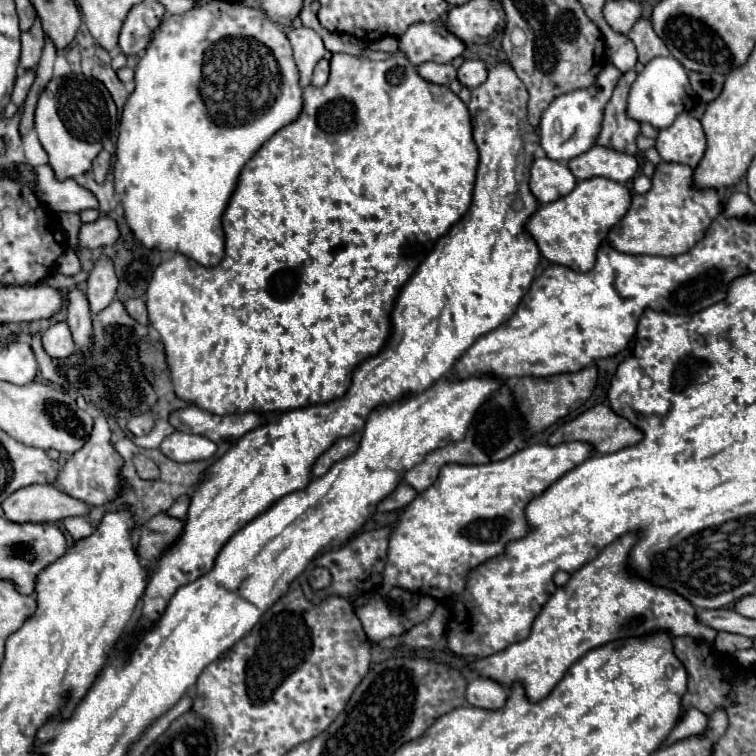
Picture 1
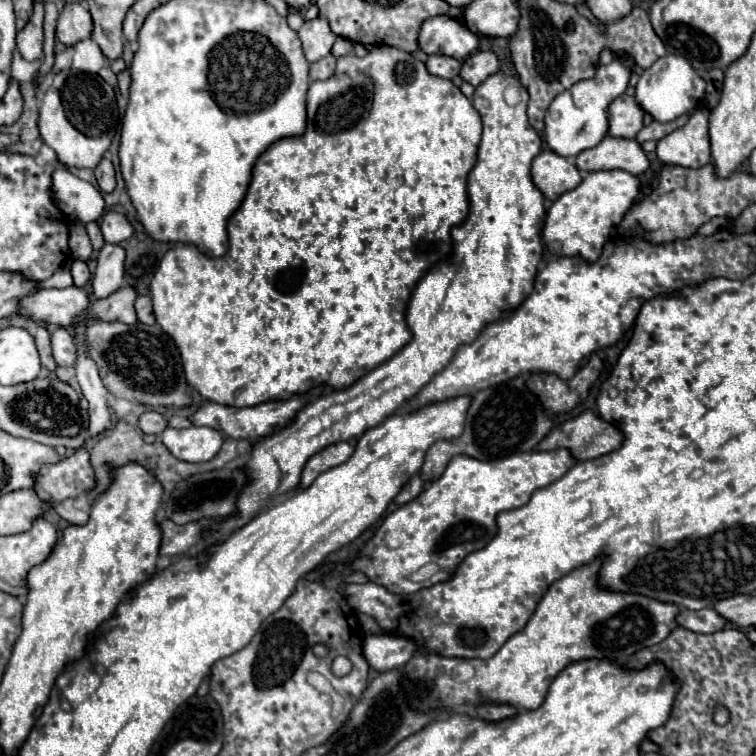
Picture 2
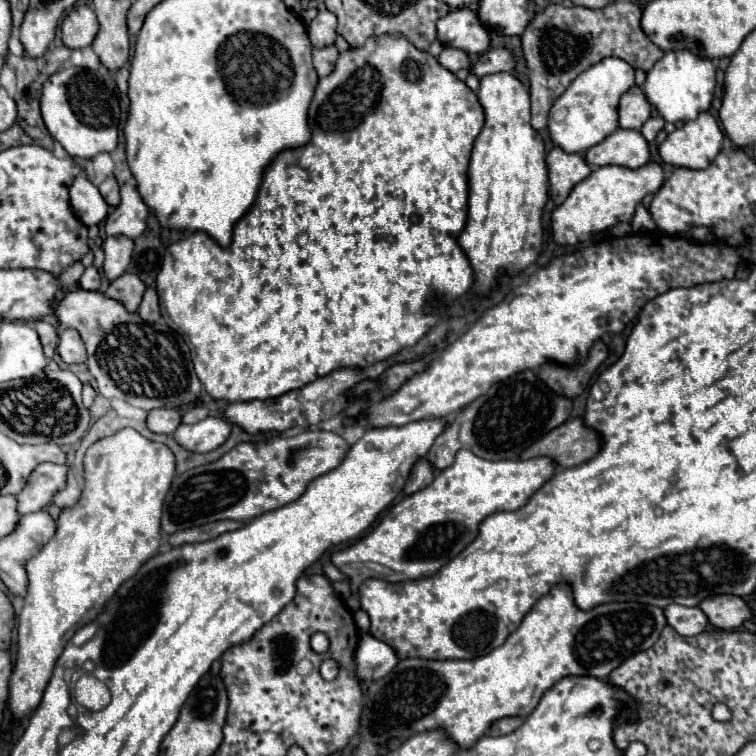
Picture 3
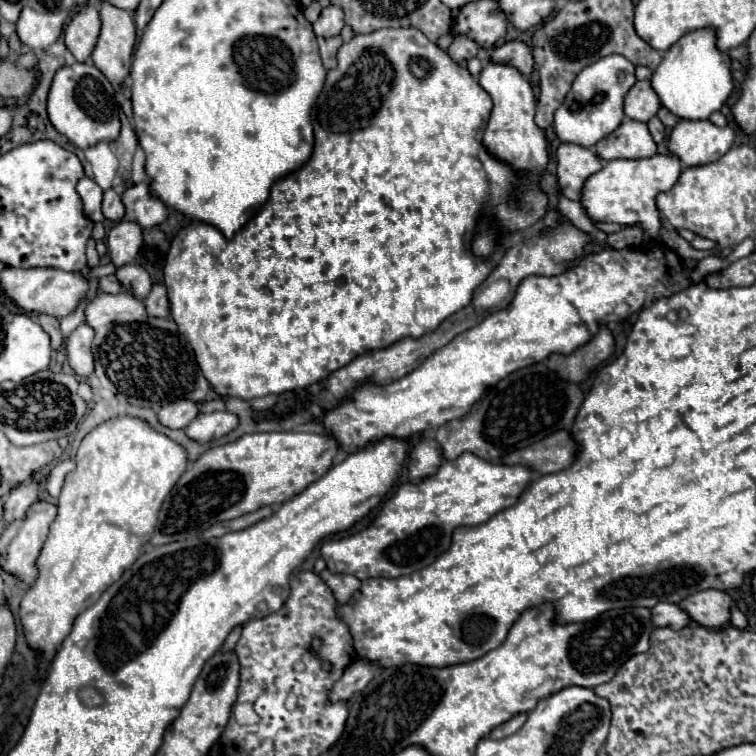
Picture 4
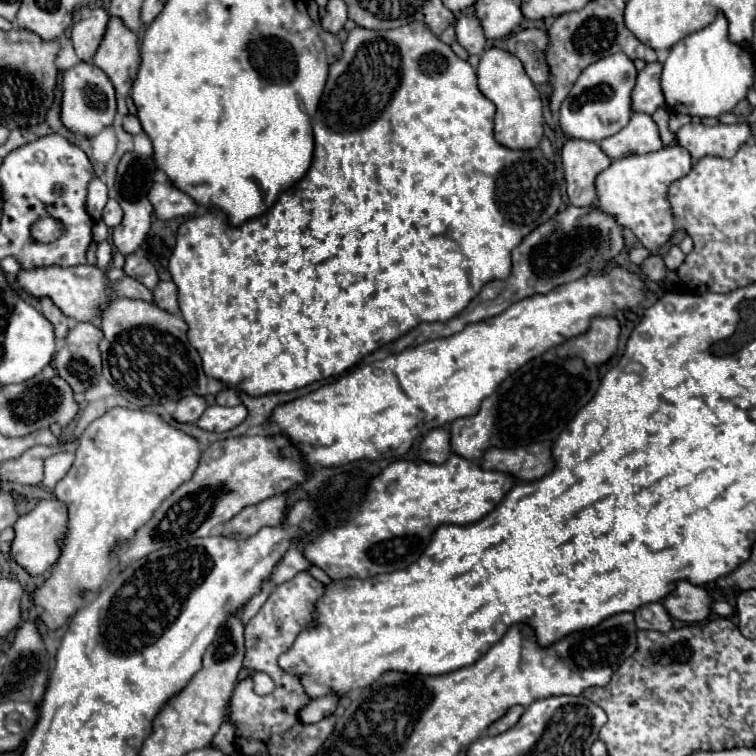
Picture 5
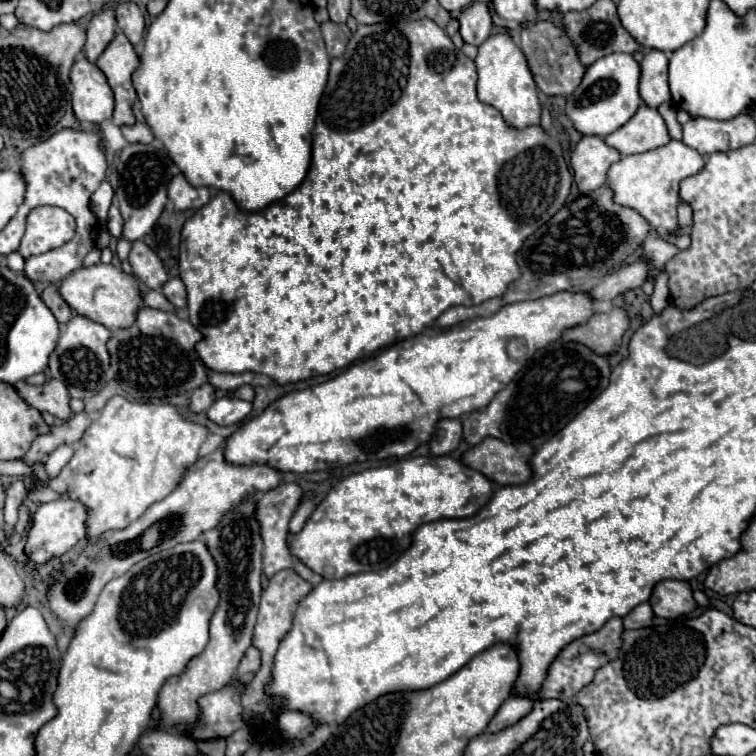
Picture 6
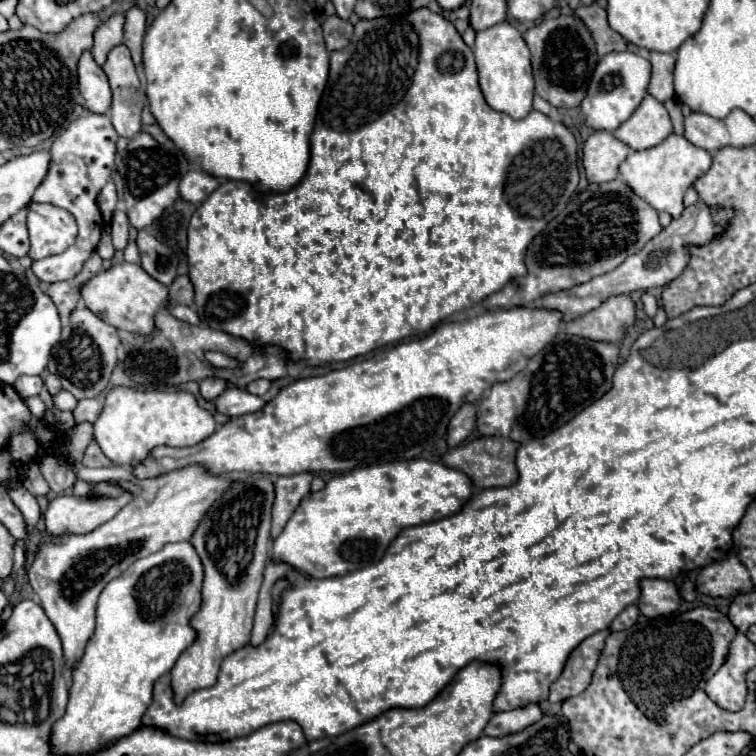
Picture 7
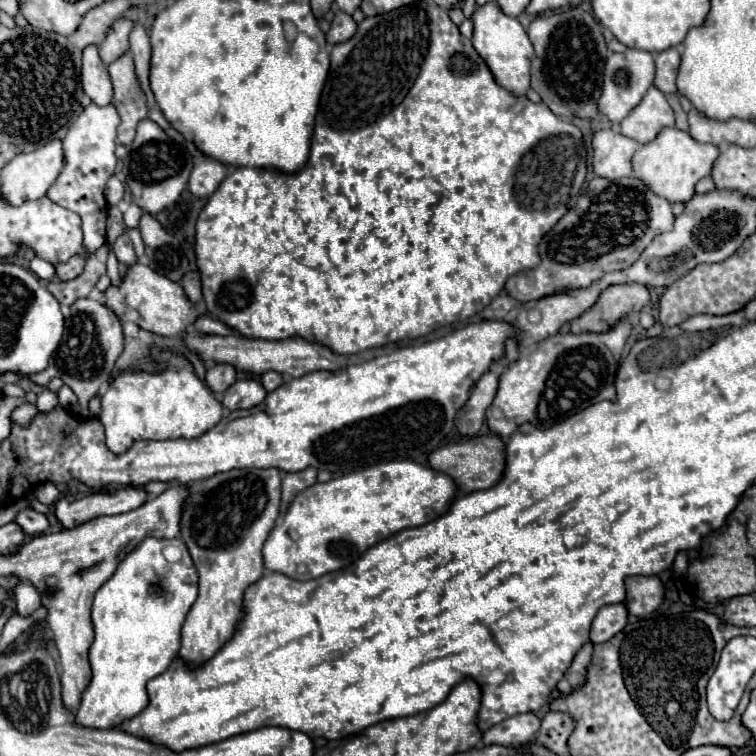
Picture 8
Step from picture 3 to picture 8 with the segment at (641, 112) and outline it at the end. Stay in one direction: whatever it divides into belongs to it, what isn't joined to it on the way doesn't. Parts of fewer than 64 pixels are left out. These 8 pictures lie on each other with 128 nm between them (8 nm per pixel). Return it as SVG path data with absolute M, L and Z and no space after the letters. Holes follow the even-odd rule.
M668 48L664 52L656 54L656 88L660 88L664 94L676 92L676 76L680 66L680 54L676 48Z

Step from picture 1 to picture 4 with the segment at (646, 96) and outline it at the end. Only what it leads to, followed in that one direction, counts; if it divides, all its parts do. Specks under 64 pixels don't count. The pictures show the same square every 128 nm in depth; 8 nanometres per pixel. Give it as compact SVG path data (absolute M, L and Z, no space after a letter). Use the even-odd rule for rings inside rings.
M702 28L684 34L670 50L666 50L660 66L652 74L652 88L660 96L660 102L664 108L668 108L678 118L688 120L706 120L712 112L718 112L726 100L730 98L734 90L732 80L732 68L730 68L730 56L716 46L716 30L714 28Z

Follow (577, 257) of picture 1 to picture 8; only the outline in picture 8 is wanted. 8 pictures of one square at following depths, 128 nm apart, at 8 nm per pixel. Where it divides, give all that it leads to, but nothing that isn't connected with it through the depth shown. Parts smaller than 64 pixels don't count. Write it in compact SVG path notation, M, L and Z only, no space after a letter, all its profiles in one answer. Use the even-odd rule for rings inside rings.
M662 128L652 142L640 146L632 158L632 166L634 174L658 196L670 202L688 202L694 196L696 182L710 174L718 154L720 148L714 144L696 142L688 132L682 132L678 128Z

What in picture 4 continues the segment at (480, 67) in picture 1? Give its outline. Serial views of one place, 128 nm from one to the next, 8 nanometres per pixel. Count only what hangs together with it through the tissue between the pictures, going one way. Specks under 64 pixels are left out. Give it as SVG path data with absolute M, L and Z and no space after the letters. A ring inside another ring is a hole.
M512 40L504 42L492 52L492 62L498 64L512 64L516 66L522 74L530 74L534 70L534 58L528 42L522 40Z

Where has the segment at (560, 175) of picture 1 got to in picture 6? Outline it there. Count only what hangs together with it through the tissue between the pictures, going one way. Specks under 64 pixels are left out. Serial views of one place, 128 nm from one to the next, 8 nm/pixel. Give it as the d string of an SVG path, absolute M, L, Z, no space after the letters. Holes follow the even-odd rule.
M584 136L572 150L572 170L574 180L580 188L580 194L594 192L596 188L606 184L606 174L610 164L622 158L616 148L604 144L600 136Z

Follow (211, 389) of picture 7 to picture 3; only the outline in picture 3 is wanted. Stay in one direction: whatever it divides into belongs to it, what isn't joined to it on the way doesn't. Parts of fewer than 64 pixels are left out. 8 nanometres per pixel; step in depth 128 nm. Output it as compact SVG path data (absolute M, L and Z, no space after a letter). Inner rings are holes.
M158 408L148 414L148 428L158 434L174 434L182 422L182 414L176 408Z

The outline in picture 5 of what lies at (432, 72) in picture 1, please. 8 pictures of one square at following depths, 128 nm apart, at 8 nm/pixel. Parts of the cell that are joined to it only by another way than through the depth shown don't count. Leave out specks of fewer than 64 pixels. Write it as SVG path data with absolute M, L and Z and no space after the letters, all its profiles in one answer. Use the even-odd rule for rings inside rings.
M462 14L456 24L456 40L470 52L470 54L482 54L484 46L486 46L486 36L482 30L480 20L476 18L476 14Z

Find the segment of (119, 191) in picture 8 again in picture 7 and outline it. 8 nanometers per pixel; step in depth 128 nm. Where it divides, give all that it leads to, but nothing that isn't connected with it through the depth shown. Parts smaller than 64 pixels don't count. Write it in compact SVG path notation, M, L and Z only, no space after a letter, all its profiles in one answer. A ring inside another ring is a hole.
M110 180L110 182L102 188L102 192L100 192L100 196L98 196L98 206L100 206L100 212L102 212L104 222L110 222L112 212L114 212L114 208L116 208L116 202L118 202L116 186L114 186L114 182Z

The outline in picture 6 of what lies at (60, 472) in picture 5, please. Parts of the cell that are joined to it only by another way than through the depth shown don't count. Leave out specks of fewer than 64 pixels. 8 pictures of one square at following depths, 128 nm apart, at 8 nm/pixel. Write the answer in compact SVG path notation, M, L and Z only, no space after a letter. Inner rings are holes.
M68 444L58 446L58 448L48 456L48 460L46 460L46 472L48 472L48 476L50 476L50 478L56 478L56 476L60 474L60 470L68 464L68 460L72 458L72 454L74 454L72 446L68 446Z

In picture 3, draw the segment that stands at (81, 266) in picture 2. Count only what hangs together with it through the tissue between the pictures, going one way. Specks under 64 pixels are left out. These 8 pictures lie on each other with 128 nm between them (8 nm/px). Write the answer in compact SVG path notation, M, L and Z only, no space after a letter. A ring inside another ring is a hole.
M94 266L86 268L86 272L80 278L80 286L84 290L98 290L102 286L102 274Z

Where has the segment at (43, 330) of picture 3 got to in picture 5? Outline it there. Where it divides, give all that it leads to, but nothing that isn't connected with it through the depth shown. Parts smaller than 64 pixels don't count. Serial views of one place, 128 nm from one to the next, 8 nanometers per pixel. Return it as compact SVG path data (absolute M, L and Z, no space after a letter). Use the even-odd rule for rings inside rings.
M42 298L40 300L40 310L42 314L54 324L54 330L56 330L56 338L62 340L66 334L68 334L68 318L52 304L52 300L48 298Z

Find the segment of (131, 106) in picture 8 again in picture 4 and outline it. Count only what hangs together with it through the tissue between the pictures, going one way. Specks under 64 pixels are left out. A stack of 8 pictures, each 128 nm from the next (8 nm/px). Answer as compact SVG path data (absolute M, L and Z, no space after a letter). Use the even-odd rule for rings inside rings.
M104 4L100 10L102 32L98 44L92 52L94 66L108 76L110 84L116 90L122 90L126 76L130 74L132 50L136 42L134 18L130 12L114 8L112 4Z

